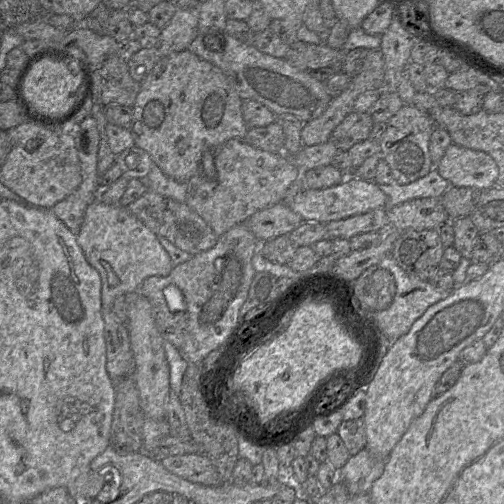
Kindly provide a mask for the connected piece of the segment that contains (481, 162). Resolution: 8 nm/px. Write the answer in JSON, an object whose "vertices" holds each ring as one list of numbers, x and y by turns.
{"vertices":[[451,143,435,165,440,176,454,187,487,190,495,185,498,166,486,152]]}

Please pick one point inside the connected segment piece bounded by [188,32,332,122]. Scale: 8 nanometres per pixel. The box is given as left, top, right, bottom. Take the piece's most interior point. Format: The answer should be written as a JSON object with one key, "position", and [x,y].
{"position":[274,82]}

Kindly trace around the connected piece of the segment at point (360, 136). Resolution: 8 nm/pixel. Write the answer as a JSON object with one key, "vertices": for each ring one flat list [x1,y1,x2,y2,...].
{"vertices":[[351,112,333,130,329,141,338,151,348,151,354,144,368,139,373,126,368,112]]}

